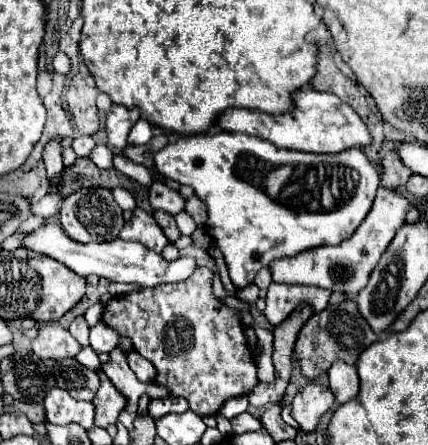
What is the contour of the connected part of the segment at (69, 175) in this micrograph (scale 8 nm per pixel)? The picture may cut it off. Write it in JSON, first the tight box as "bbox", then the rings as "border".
{"bbox":[50,158,152,212],"border":[[[78,158],[72,166],[64,168],[62,174],[56,180],[50,182],[50,188],[58,190],[62,194],[62,198],[68,198],[70,194],[74,194],[80,188],[92,188],[92,186],[100,186],[100,188],[122,186],[122,188],[132,192],[132,196],[136,198],[136,204],[142,210],[152,212],[152,206],[148,202],[148,188],[146,186],[140,186],[138,182],[134,182],[126,174],[118,172],[116,168],[102,170],[90,158]]]}

